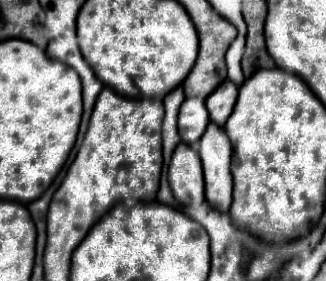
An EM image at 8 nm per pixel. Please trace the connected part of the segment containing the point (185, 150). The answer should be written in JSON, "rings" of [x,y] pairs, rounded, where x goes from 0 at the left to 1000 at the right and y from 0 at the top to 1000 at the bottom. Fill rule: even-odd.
{"rings":[[[552,505],[528,548],[515,591],[515,648],[552,726],[620,726],[626,719],[626,626],[607,534]]]}

